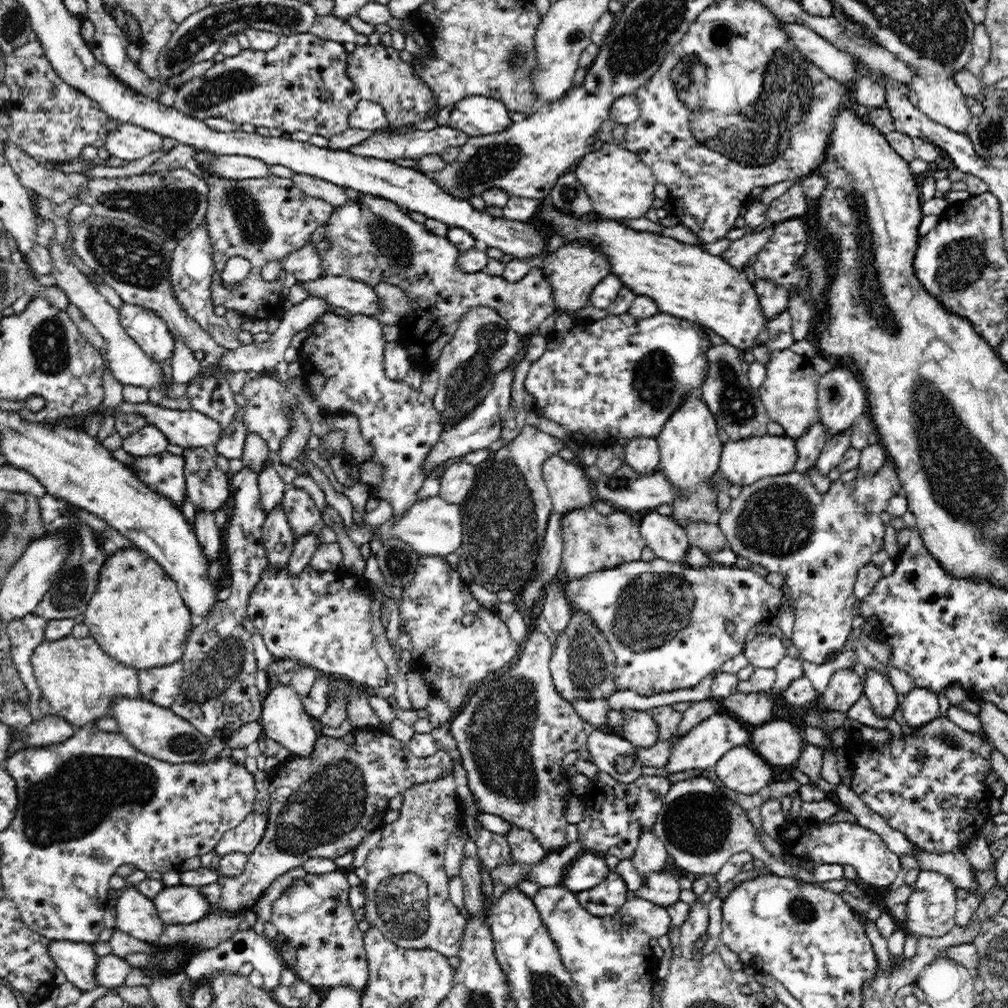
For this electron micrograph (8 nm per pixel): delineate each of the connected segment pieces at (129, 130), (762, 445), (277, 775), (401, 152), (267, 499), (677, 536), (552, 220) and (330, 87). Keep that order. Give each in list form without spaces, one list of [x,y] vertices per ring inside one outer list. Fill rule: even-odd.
[[[120,123],[107,134],[103,154],[122,160],[138,160],[162,149],[162,135],[144,127]]]
[[[766,434],[744,440],[728,440],[721,450],[719,470],[722,471],[722,475],[726,477],[726,481],[732,485],[732,488],[744,488],[755,484],[761,478],[785,475],[794,471],[797,456],[795,439],[788,434],[780,436]]]
[[[381,727],[352,733],[356,739],[352,746],[348,746],[341,739],[319,735],[314,743],[314,752],[308,758],[292,755],[286,762],[276,766],[275,771],[270,774],[268,787],[268,828],[258,846],[247,855],[244,870],[238,876],[220,877],[217,880],[221,888],[220,900],[216,904],[209,904],[208,912],[216,909],[225,912],[251,910],[265,889],[288,870],[301,866],[312,857],[335,859],[350,853],[370,833],[381,829],[392,798],[398,794],[403,795],[413,784],[433,781],[445,774],[454,774],[454,760],[442,749],[430,758],[418,758],[411,754],[406,743],[396,740]]]
[[[448,125],[438,126],[429,131],[414,130],[412,132],[406,132],[406,134],[393,134],[390,130],[376,131],[370,138],[350,146],[348,151],[351,153],[376,157],[382,160],[395,161],[399,158],[412,158],[418,160],[426,155],[440,155],[441,152],[448,147],[459,146],[461,147],[467,140],[468,136],[461,130],[456,130]]]
[[[272,457],[257,474],[257,481],[264,512],[267,513],[274,507],[282,507],[283,497],[286,494],[286,484],[274,468]]]
[[[657,510],[646,511],[642,514],[642,518],[640,520],[639,529],[641,532],[641,537],[645,540],[646,546],[653,550],[653,553],[661,559],[664,559],[668,562],[673,563],[684,563],[684,565],[688,566],[688,564],[682,560],[684,558],[684,553],[688,550],[689,540],[686,534],[686,531],[672,519],[670,516],[665,516],[658,513]]]
[[[548,198],[540,205],[542,206],[539,206],[533,222],[538,227],[544,228],[549,237],[561,235],[565,239],[565,244],[572,244],[574,240],[583,240],[600,248],[610,261],[611,274],[618,276],[623,285],[636,293],[636,296],[644,295],[654,300],[660,313],[710,328],[724,338],[727,344],[742,352],[751,351],[757,346],[756,338],[762,329],[766,328],[767,322],[758,295],[743,270],[733,268],[721,256],[712,256],[696,245],[684,244],[660,234],[634,231],[616,220],[595,218],[594,214],[586,217],[572,217],[570,213],[562,213],[554,209]]]
[[[310,31],[290,36],[279,35],[278,44],[269,51],[242,49],[236,56],[215,62],[202,76],[188,80],[176,90],[173,107],[202,121],[204,118],[225,118],[238,125],[278,128],[283,133],[302,130],[330,139],[350,128],[349,116],[362,100],[347,75],[348,52],[343,45],[338,41],[324,40]]]

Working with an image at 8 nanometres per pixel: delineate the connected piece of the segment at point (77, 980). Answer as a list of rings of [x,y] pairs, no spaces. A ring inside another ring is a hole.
[[[52,940],[49,946],[49,953],[52,959],[64,975],[67,981],[71,982],[76,988],[83,993],[90,992],[92,988],[96,988],[96,970],[99,956],[94,952],[94,945],[88,942],[76,942],[70,940]]]

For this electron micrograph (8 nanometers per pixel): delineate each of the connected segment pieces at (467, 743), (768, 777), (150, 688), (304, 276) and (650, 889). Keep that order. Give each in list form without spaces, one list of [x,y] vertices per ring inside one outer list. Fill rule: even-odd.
[[[531,629],[520,656],[508,668],[512,684],[500,684],[500,672],[497,671],[494,678],[478,684],[466,704],[459,708],[460,712],[451,716],[453,721],[449,730],[460,751],[460,764],[466,771],[468,788],[476,808],[532,832],[546,852],[558,853],[568,845],[566,827],[569,823],[565,810],[569,798],[574,795],[570,779],[562,769],[563,758],[569,752],[586,750],[588,736],[595,728],[586,723],[572,704],[562,699],[558,690],[554,689],[549,667],[552,647],[545,633]]]
[[[748,744],[736,746],[724,754],[714,766],[714,770],[724,786],[730,790],[757,797],[775,781],[771,767]]]
[[[182,660],[163,667],[137,671],[142,699],[170,709],[182,691],[182,676],[184,676]]]
[[[306,244],[301,250],[282,260],[282,273],[291,272],[299,283],[319,280],[324,276],[321,268],[324,257],[325,254],[318,251],[314,244]]]
[[[668,871],[650,872],[645,876],[645,883],[635,894],[644,900],[665,907],[679,901],[681,890],[677,876]]]

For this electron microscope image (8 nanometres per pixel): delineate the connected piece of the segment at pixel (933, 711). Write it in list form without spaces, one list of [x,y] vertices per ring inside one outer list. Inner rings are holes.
[[[914,688],[904,696],[901,710],[907,731],[920,730],[941,717],[937,694],[926,688]]]

